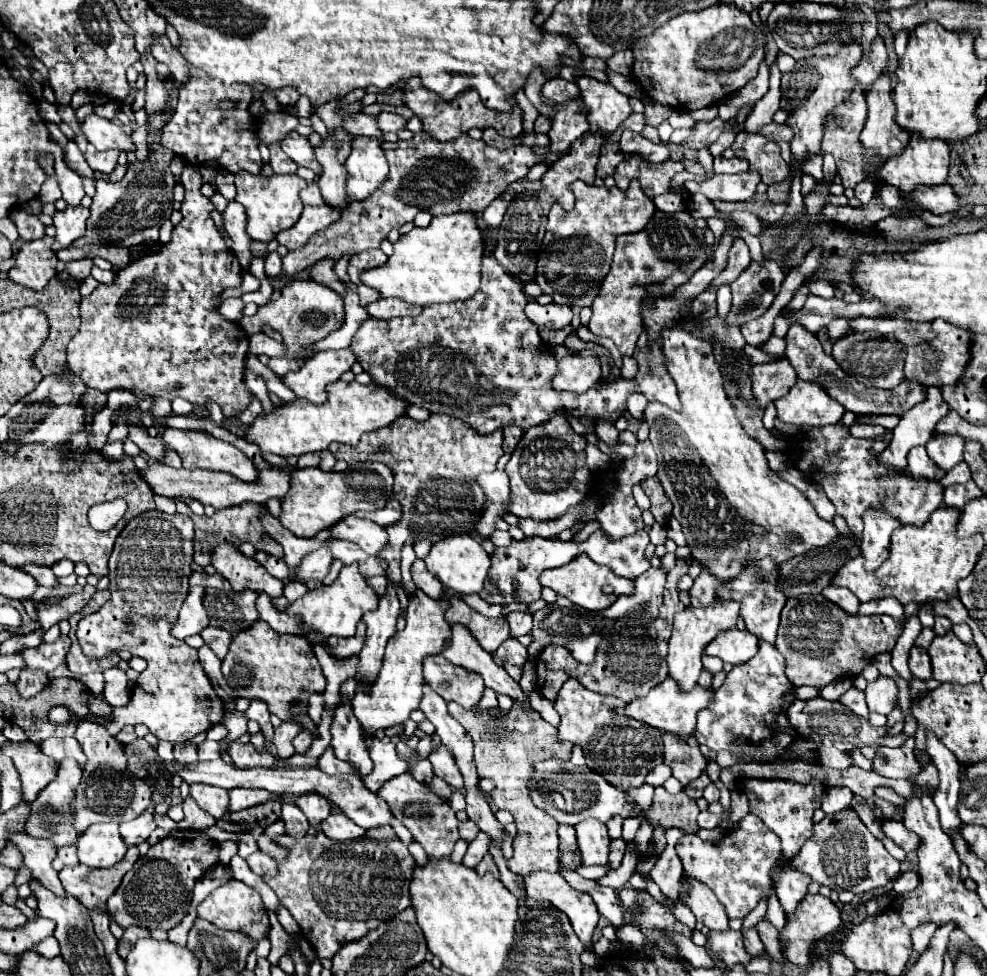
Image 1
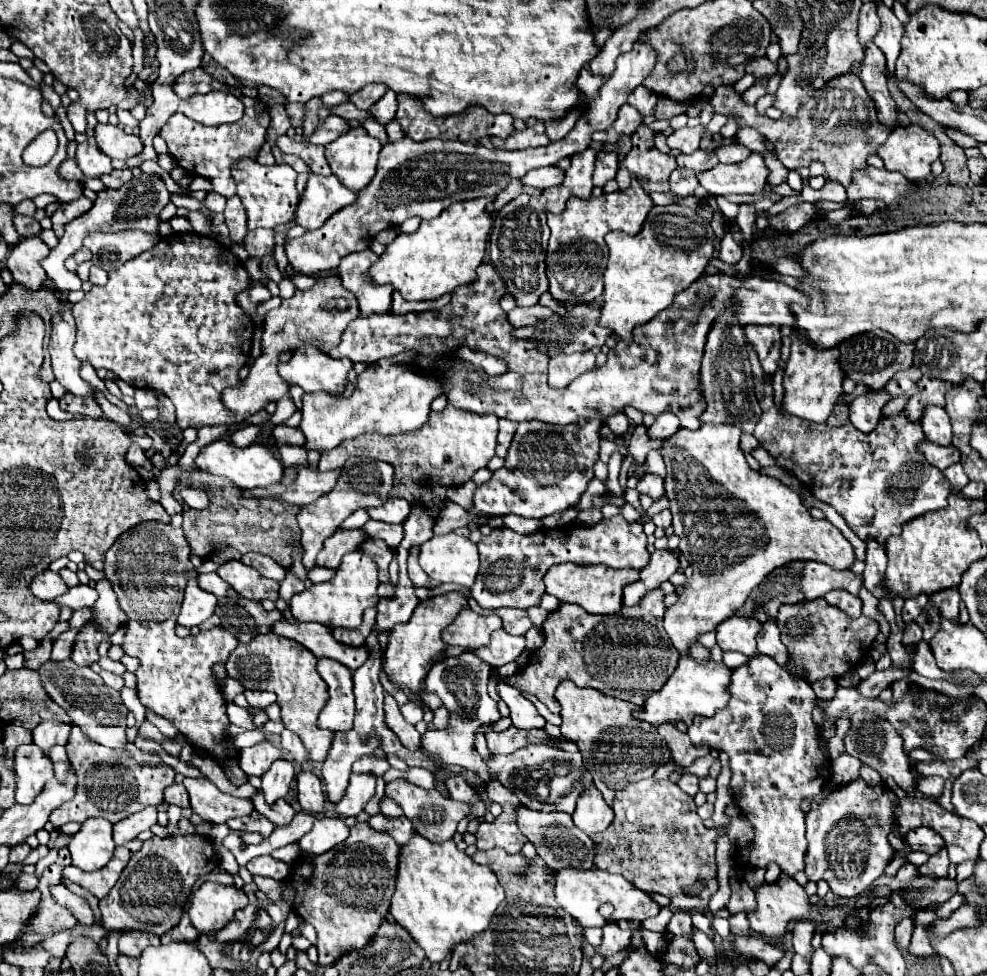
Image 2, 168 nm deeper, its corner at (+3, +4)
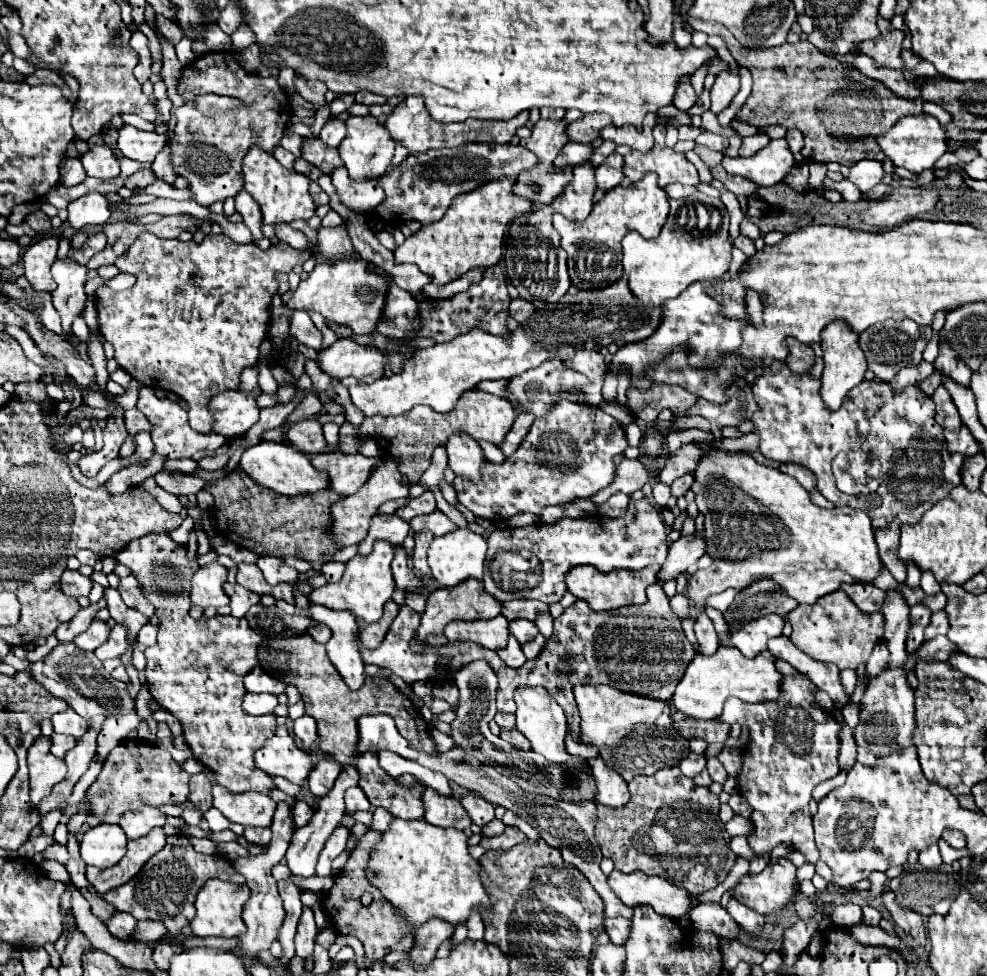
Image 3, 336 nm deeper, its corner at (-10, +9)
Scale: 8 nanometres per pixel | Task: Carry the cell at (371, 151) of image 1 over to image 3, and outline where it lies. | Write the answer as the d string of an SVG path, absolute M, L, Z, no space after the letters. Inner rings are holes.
M366 115L366 117L348 117L346 119L346 137L338 147L340 159L344 161L350 177L354 181L366 181L374 179L386 173L386 167L390 165L394 157L394 139L390 133L376 121L376 117Z

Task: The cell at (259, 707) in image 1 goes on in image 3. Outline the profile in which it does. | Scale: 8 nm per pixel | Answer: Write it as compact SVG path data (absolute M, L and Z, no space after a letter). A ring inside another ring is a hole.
M256 665L246 677L244 685L250 693L274 693L280 695L284 691L284 681L276 681L262 665Z

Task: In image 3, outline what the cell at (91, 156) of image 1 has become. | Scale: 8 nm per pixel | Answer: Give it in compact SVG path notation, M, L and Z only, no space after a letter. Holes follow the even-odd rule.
M94 145L88 153L82 155L82 165L86 169L88 177L96 177L96 179L114 179L120 173L120 165L118 159L112 155L112 151L108 147L100 147Z

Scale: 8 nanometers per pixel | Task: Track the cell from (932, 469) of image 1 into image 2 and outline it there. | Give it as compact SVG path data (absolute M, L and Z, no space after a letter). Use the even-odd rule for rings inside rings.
M929 440L919 442L919 452L927 458L927 462L931 462L931 466L935 466L939 470L945 470L951 464L957 464L959 458L961 458L961 454L959 454L959 450L955 446L943 448L943 446L937 446L937 444L929 442Z

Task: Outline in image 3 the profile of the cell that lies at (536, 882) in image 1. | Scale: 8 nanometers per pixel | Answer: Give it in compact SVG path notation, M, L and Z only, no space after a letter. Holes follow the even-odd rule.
M612 871L608 877L612 891L628 907L652 905L656 913L664 917L682 917L690 909L690 895L686 889L680 889L662 877L652 877L646 873L620 873Z

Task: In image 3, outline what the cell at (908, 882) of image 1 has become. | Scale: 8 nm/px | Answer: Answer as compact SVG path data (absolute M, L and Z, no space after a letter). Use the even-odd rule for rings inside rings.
M930 845L928 849L920 851L920 865L926 869L936 869L942 865L942 857L940 857L940 849L938 845Z

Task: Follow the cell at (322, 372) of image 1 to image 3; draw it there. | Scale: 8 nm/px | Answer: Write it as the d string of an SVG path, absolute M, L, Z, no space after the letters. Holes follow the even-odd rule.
M346 337L320 351L318 365L334 379L356 377L372 383L384 375L384 353L376 347L366 347L356 343L352 337Z

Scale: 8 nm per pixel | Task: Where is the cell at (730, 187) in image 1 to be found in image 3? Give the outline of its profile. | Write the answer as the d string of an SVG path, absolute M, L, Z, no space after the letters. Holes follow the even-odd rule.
M772 139L760 153L744 159L744 157L724 157L722 167L730 175L742 175L746 179L752 179L760 187L772 187L780 183L786 173L794 165L794 155L788 147L788 141L782 139Z

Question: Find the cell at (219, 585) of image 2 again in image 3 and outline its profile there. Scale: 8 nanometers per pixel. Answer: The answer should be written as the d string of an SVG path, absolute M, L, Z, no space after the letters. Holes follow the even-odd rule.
M226 583L226 585L224 585L224 591L226 591L226 595L230 597L230 607L232 607L232 613L230 613L230 615L232 615L232 617L238 617L238 619L246 617L248 609L260 601L260 595L244 589L244 587L238 585L238 583L234 583L234 585L232 585L232 583Z

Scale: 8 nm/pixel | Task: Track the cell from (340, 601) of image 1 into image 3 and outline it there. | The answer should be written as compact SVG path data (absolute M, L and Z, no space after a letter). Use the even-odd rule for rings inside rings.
M376 541L374 551L370 555L366 555L366 557L356 555L348 561L346 571L338 583L328 583L320 589L314 589L308 595L308 599L312 603L324 605L324 607L334 609L334 611L344 611L344 609L352 611L358 619L364 619L368 623L376 621L378 617L382 617L382 607L392 597L392 593L396 589L394 579L392 579L392 571L390 571L392 553L394 551L392 551L392 545L388 541Z

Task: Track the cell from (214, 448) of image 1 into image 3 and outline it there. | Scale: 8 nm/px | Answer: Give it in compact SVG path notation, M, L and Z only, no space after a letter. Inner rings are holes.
M260 441L258 445L244 451L240 457L240 467L248 473L258 485L268 487L282 495L300 495L300 493L316 493L328 489L328 473L320 473L310 463L310 457L298 451L294 445L276 443L276 441Z

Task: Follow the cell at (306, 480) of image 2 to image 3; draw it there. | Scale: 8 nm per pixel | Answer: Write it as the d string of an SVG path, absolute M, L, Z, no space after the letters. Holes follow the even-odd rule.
M340 449L318 453L320 463L316 467L320 471L328 471L330 487L342 495L356 493L372 475L372 469L380 463L380 457L364 457L360 453L346 455Z

